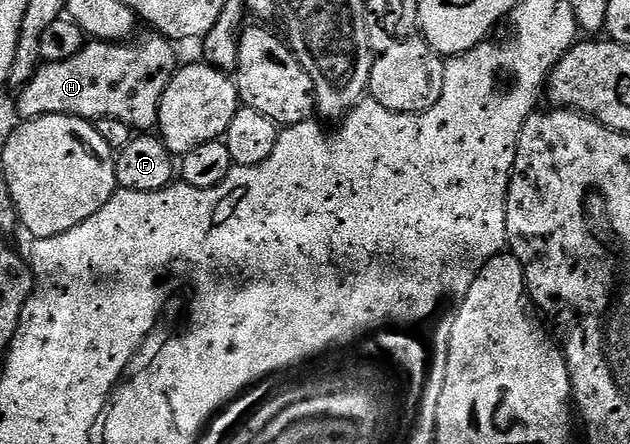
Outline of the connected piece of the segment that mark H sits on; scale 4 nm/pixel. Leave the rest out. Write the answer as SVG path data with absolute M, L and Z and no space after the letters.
M149 32L141 38L124 42L91 41L82 47L80 53L68 60L59 62L46 62L39 65L37 72L31 76L30 81L21 87L16 94L17 117L22 120L43 118L49 114L67 114L87 120L111 118L120 121L138 132L150 132L158 125L158 109L164 92L174 75L176 61L174 62L175 43L169 38L163 38L157 32Z

